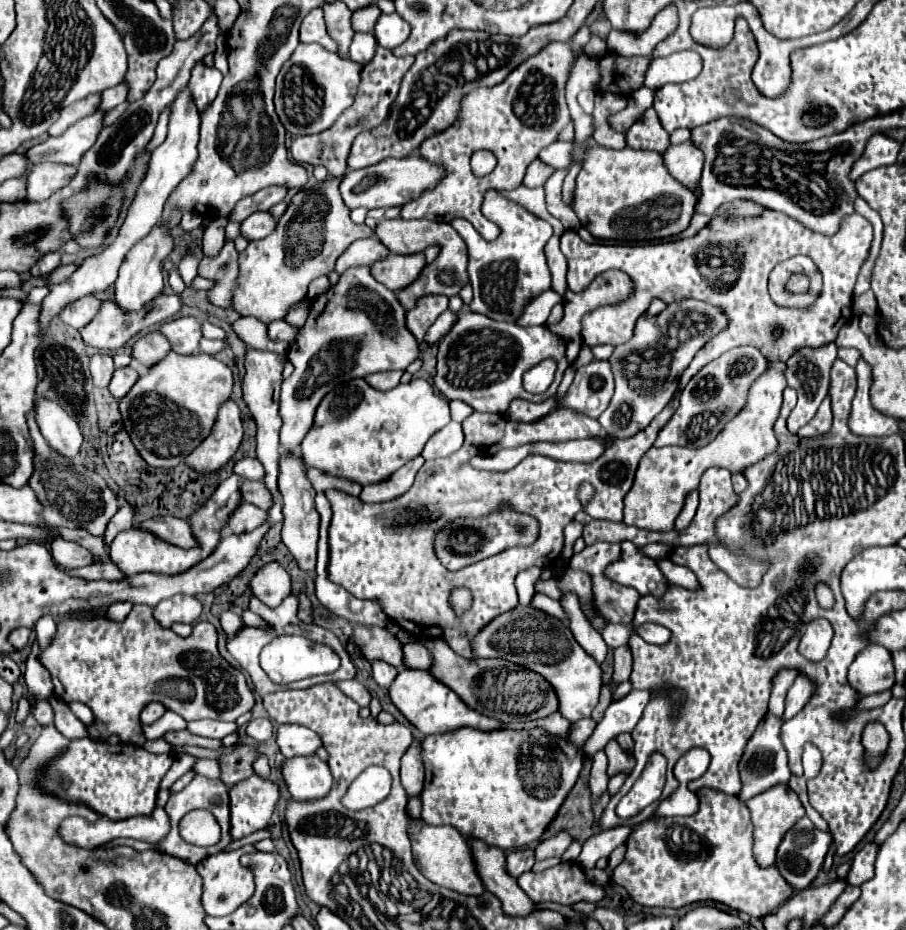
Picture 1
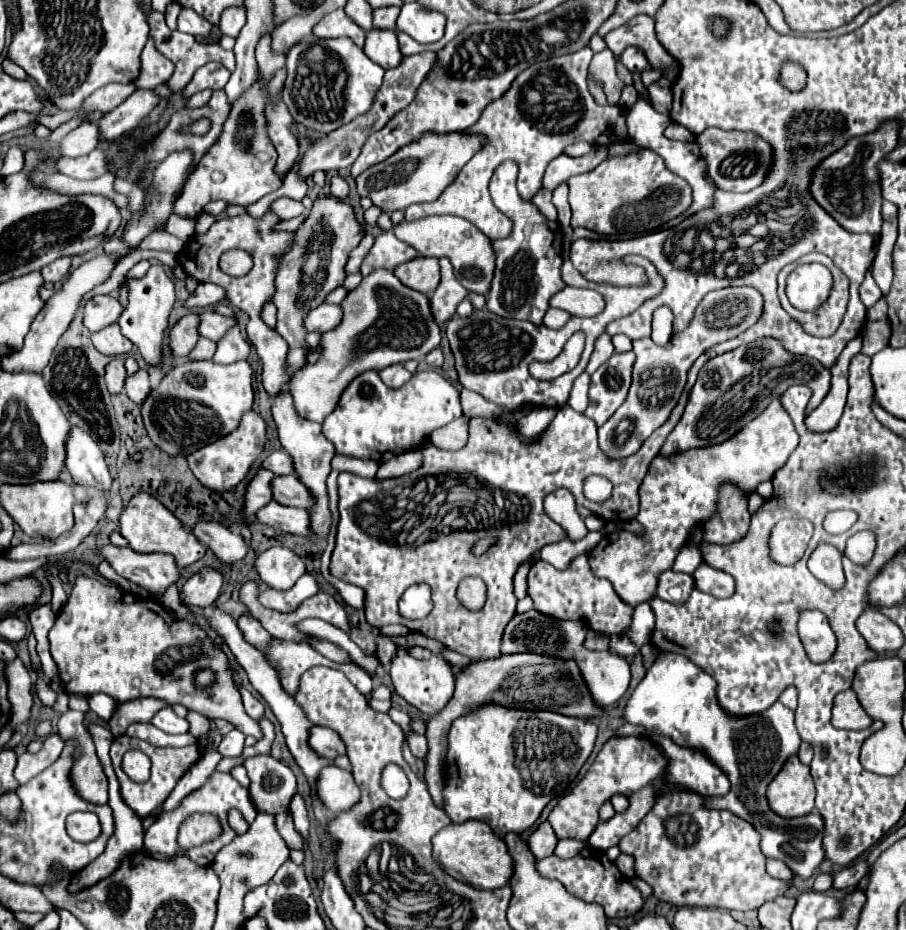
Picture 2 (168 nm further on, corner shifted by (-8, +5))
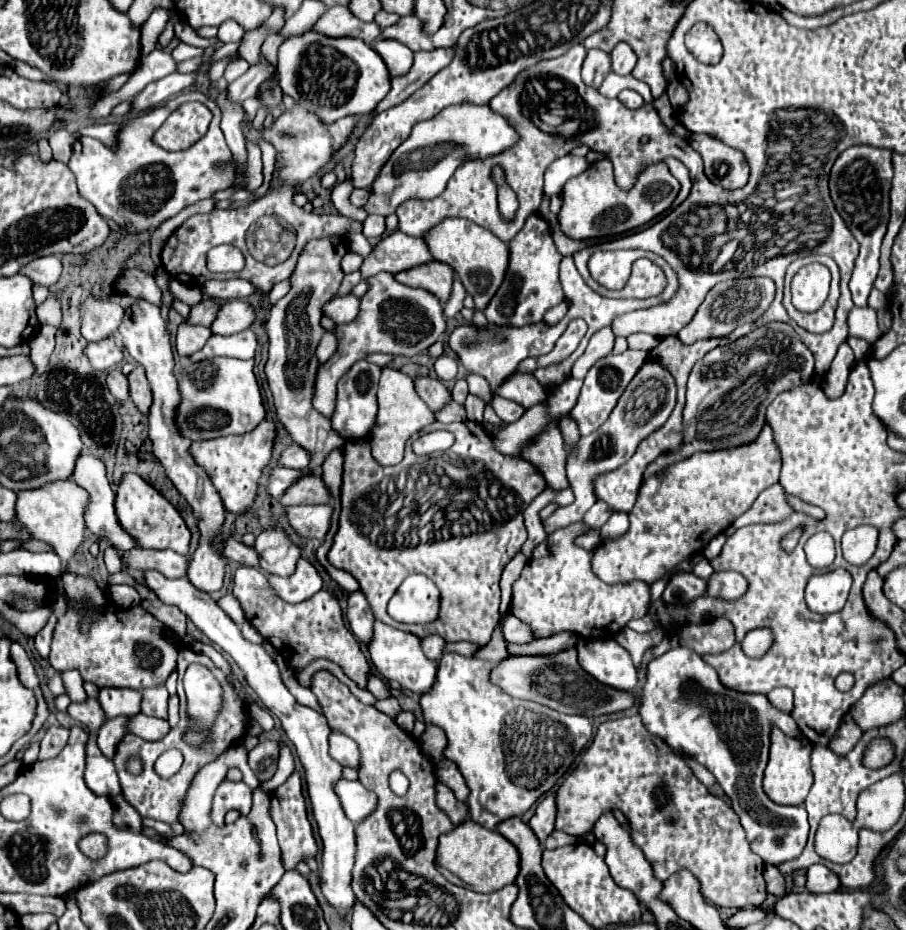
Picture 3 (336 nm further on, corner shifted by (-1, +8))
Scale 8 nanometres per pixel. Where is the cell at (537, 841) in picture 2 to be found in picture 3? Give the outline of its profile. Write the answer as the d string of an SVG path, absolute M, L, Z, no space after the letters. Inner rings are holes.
M548 795L538 807L536 813L530 819L530 827L540 839L540 843L546 841L546 837L554 831L554 821L556 821L556 795Z

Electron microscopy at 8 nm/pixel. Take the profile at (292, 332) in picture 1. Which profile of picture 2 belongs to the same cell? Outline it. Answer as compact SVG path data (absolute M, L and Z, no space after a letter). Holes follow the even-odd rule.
M321 304L305 316L305 330L307 332L325 332L331 330L341 322L341 308L335 304Z

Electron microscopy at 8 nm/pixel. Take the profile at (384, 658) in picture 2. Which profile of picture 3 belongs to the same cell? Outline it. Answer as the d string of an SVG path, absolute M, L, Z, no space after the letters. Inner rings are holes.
M354 591L348 593L348 609L346 609L346 617L350 623L352 633L362 641L368 643L372 637L372 625L374 625L374 615L370 613L370 605L366 603L366 595L362 595L362 591Z

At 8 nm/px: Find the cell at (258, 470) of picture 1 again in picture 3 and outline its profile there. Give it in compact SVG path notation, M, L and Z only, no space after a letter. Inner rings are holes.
M290 445L280 457L280 465L290 467L290 469L304 469L310 465L310 453L304 447Z

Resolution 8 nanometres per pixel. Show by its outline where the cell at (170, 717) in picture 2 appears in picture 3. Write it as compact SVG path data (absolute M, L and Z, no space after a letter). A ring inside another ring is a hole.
M166 687L146 689L146 691L142 691L142 713L166 719L166 711L168 711L166 701L168 701Z

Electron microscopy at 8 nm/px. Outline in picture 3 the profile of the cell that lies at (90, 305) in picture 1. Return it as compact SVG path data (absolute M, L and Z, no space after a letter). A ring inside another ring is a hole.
M88 297L82 307L84 307L82 335L88 341L110 337L114 331L118 331L124 319L124 309L110 299Z

